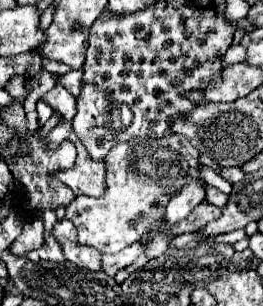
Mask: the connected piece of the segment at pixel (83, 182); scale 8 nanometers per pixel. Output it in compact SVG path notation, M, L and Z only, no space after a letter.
M77 146L77 162L73 168L63 170L57 178L67 184L77 196L103 196L105 194L105 174L107 168L103 162L95 162L83 146Z

